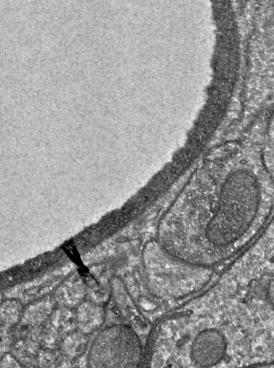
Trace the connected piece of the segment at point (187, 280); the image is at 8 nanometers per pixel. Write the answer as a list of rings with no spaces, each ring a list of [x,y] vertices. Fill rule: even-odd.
[[[152,240],[146,244],[143,251],[143,261],[147,287],[154,296],[161,298],[167,304],[168,312],[202,296],[214,286],[209,286],[208,283],[214,273],[213,267],[192,265],[178,260],[169,255],[158,240]]]

